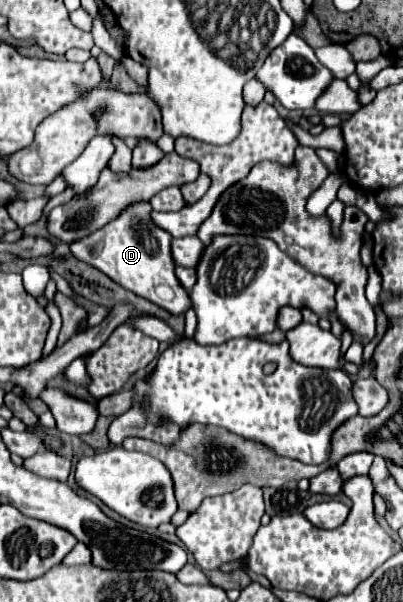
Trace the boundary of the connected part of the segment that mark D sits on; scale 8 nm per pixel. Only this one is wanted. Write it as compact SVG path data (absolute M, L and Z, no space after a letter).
M149 201L131 203L131 207L125 207L119 217L107 223L103 229L73 241L69 247L79 261L97 267L115 283L123 285L139 297L153 301L173 315L179 315L191 307L189 293L175 277L175 263L171 259L171 235L151 223Z

